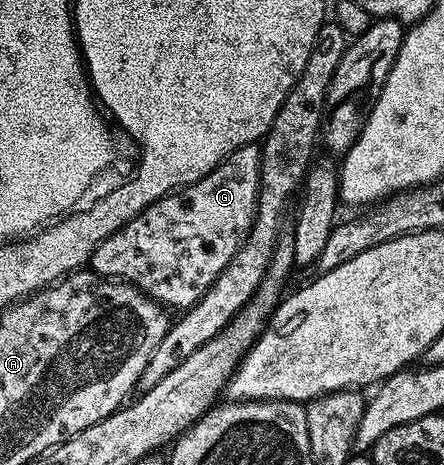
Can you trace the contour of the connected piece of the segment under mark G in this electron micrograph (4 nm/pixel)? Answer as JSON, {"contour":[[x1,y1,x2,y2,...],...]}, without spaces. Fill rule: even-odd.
{"contour":[[256,141,244,144,238,150,231,151,213,171,200,175,196,182,191,183,189,187,173,190,172,194,164,195,158,201,151,203,142,213,133,215,127,221,124,221,128,223,121,222,119,224,121,227,109,239,102,240,100,244,97,242,93,246,90,260,91,270,95,271,97,275,102,275,109,279,131,283,141,293,147,295,149,299,152,299,165,309,171,309,171,307,180,307,179,309,193,307,204,296,206,289,210,289,210,285,214,285,218,273,222,273,222,269,226,269,226,265,230,265,230,261,238,253,242,241,246,241,246,237,250,233,250,225,256,216,258,193,260,192,260,148,261,144]]}

